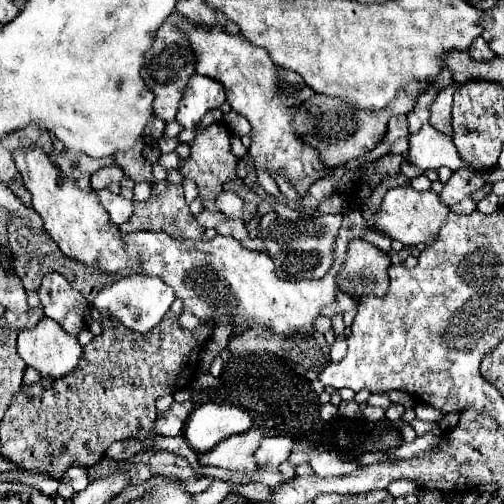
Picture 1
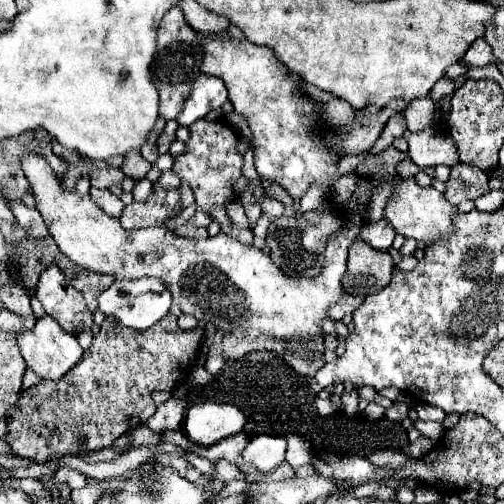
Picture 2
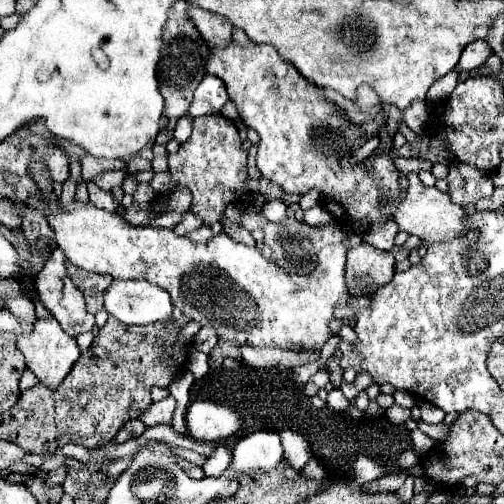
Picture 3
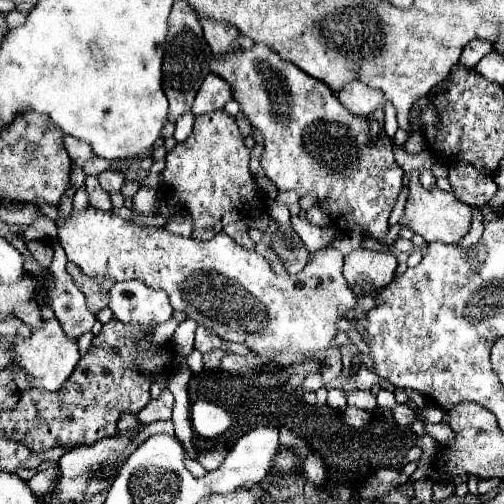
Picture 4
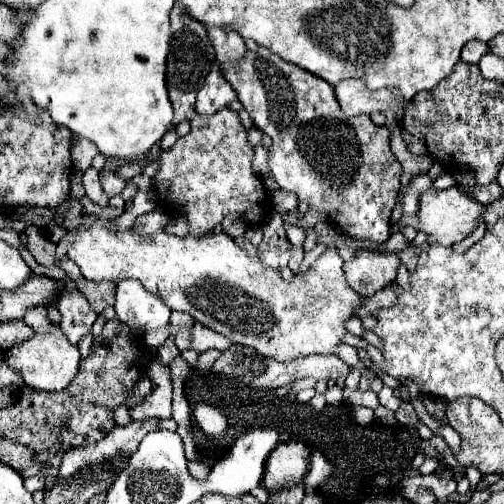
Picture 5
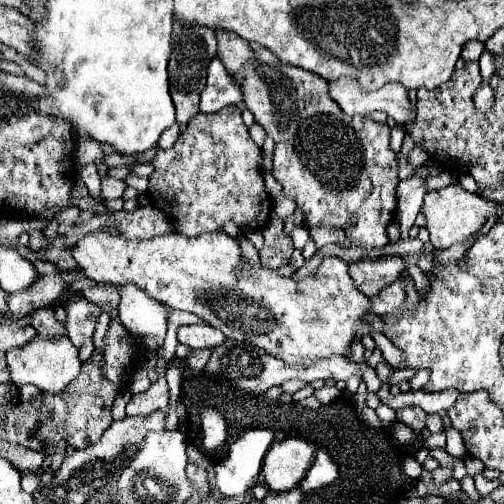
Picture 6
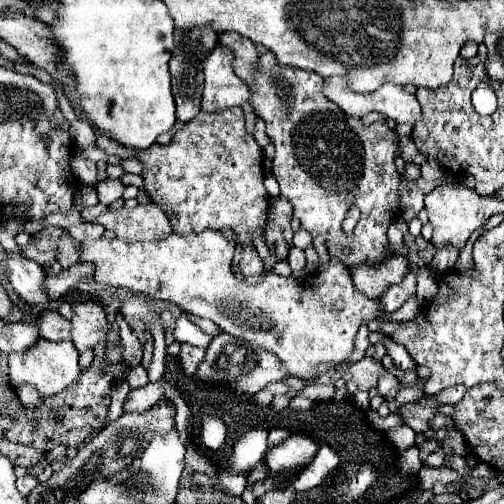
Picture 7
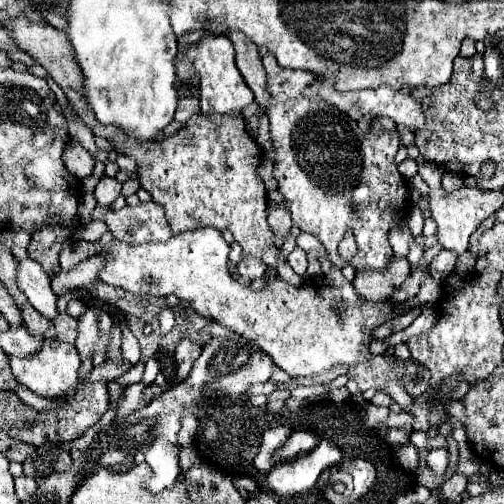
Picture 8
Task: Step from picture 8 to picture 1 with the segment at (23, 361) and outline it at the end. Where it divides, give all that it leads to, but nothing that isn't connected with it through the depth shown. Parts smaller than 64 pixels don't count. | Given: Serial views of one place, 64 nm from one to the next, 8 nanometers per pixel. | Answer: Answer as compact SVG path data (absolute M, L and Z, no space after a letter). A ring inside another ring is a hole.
M44 318L34 328L24 328L18 332L18 354L28 366L38 370L42 376L56 380L70 374L78 366L78 360L82 356L82 346L76 338L66 334L62 326L56 324L52 318Z

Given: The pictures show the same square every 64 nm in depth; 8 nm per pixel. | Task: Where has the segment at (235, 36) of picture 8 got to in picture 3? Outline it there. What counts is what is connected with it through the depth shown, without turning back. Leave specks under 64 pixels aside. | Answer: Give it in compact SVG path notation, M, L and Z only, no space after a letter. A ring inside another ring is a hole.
M188 2L188 16L210 46L226 46L228 42L232 42L234 26L230 24L230 20L218 14L212 14L208 10L202 10L194 2Z

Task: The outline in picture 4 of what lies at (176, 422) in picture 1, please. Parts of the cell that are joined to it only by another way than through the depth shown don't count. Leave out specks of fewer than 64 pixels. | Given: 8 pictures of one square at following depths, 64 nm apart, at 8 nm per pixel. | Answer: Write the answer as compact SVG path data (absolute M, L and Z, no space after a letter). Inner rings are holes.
M159 376L165 384L162 389L162 396L158 400L150 400L146 404L146 408L138 414L138 420L142 424L152 424L152 422L158 422L158 420L170 420L170 414L172 414L172 404L174 404L174 396L168 392L167 378Z

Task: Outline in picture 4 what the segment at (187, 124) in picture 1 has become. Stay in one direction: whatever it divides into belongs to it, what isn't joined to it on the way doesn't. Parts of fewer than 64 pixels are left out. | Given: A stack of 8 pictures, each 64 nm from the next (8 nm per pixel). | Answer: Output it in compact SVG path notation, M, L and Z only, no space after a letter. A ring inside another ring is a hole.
M210 74L210 76L206 76L206 80L202 82L202 86L196 94L192 112L196 116L200 116L200 114L214 112L214 110L222 110L230 98L232 98L232 92L230 92L228 82L216 74Z

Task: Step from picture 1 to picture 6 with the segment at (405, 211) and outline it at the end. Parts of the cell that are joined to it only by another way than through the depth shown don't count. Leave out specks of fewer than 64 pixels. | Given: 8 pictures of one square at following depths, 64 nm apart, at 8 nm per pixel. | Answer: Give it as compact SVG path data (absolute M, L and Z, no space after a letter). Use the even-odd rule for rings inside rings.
M450 184L442 190L430 190L424 198L424 216L426 216L426 230L430 232L430 240L434 248L450 248L452 244L464 242L470 234L478 232L486 218L498 210L498 204L484 200L480 194L466 192L460 184Z

